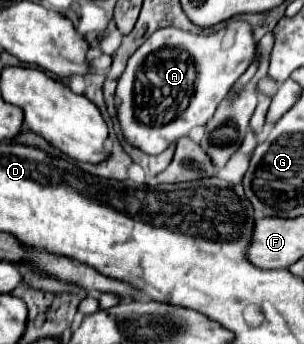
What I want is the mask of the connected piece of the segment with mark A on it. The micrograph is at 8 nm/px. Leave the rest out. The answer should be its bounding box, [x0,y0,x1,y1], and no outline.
[118,21,256,155]

